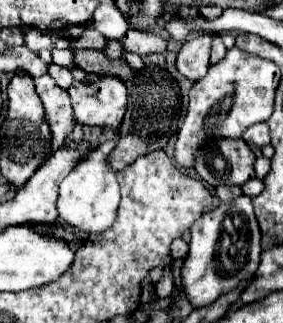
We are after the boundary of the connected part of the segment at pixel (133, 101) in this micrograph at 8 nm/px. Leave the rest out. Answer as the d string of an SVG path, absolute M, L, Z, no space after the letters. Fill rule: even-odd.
M111 59L109 67L111 73L115 73L125 81L129 91L129 103L121 125L121 139L117 147L111 151L111 155L107 157L109 167L113 171L121 171L123 167L131 165L137 157L151 151L165 149L169 141L177 137L181 129L181 121L187 113L187 103L189 103L187 93L193 83L183 75L179 75L175 69L147 65L143 71L133 71L125 59Z

